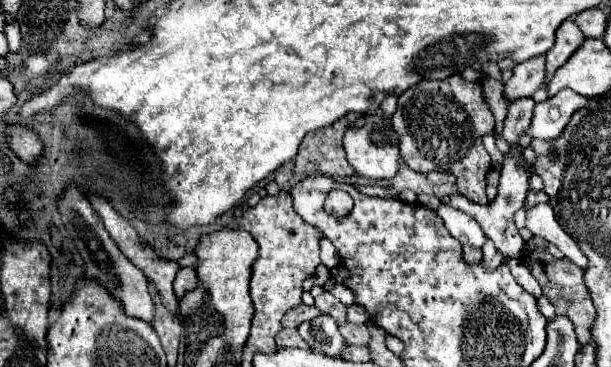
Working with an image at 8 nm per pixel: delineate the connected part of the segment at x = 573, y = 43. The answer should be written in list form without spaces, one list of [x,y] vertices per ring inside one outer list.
[[[570,18],[564,20],[556,30],[554,46],[550,48],[550,52],[546,52],[546,76],[560,68],[572,56],[572,52],[578,48],[582,40],[584,40],[582,30]]]

